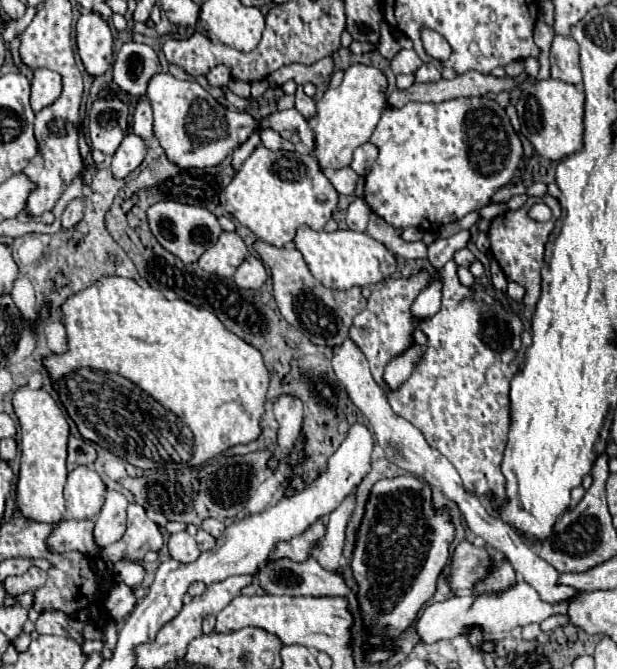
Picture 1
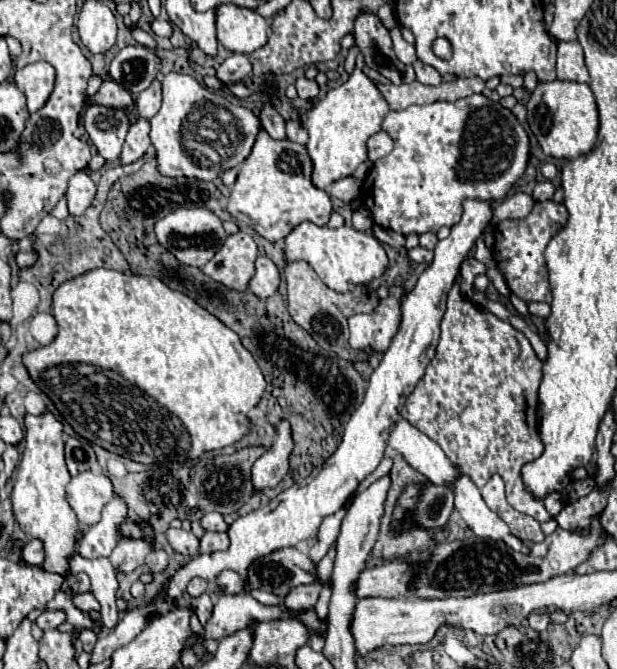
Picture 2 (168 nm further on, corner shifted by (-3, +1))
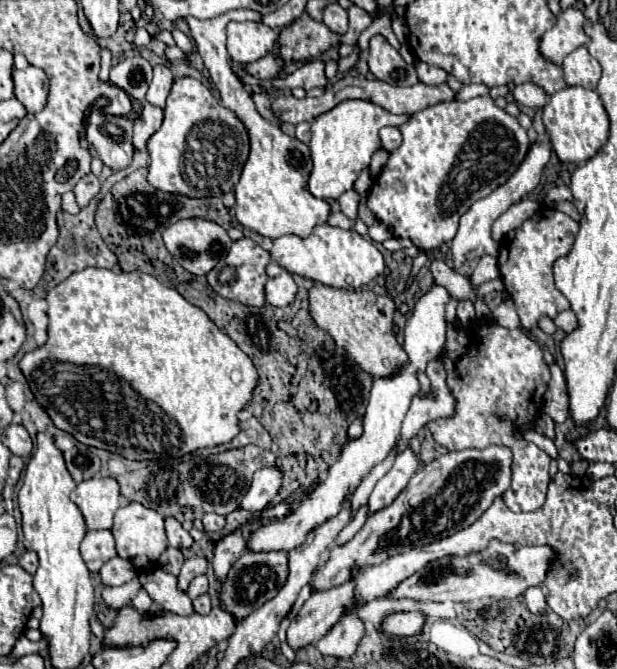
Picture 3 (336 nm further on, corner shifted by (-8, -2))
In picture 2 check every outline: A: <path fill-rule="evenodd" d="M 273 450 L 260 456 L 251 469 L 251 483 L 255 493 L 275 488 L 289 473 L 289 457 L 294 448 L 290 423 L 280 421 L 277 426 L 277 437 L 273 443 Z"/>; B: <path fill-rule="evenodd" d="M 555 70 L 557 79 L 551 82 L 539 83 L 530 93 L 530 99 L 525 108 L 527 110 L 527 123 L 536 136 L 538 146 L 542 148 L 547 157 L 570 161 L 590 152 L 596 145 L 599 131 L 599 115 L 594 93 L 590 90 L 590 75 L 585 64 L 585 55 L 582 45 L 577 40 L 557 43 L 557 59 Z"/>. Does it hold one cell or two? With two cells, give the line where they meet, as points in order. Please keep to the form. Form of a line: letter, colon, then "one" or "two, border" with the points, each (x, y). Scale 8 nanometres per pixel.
A: one
B: two, border (556, 79), (572, 81), (588, 83)

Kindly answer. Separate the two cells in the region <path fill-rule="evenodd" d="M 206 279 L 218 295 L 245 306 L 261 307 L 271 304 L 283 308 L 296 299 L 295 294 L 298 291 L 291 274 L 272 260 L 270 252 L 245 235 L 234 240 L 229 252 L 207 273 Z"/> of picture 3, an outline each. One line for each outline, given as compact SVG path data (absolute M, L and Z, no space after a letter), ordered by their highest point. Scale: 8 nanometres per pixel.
M244 235L243 238L234 240L229 252L207 273L206 279L211 288L224 299L237 301L245 306L261 307L266 304L264 292L267 282L266 268L271 260L270 252Z
M271 260L267 265L266 274L267 282L264 288L266 304L283 308L296 299L297 285L286 269Z

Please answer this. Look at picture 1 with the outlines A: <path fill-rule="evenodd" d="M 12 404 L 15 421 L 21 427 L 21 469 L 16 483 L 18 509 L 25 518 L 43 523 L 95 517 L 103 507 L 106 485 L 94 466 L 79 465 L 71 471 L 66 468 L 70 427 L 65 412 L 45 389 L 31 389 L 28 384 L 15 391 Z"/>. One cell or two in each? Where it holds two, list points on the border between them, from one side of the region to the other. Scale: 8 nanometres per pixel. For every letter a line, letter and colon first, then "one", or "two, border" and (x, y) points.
A: two, border (68, 471), (63, 487), (65, 515), (67, 517)

